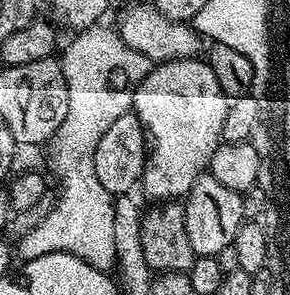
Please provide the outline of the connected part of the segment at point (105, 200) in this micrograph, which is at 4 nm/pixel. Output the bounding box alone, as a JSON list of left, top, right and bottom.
[17,23,152,271]

